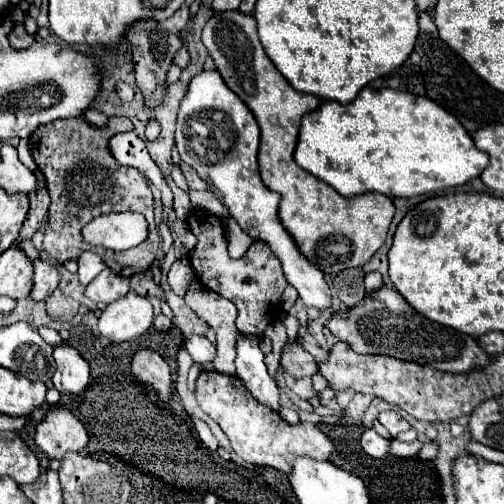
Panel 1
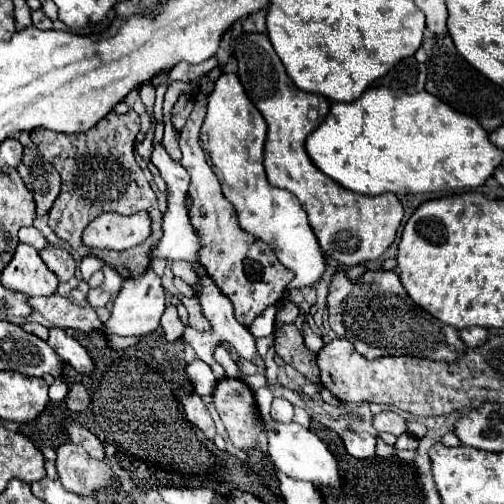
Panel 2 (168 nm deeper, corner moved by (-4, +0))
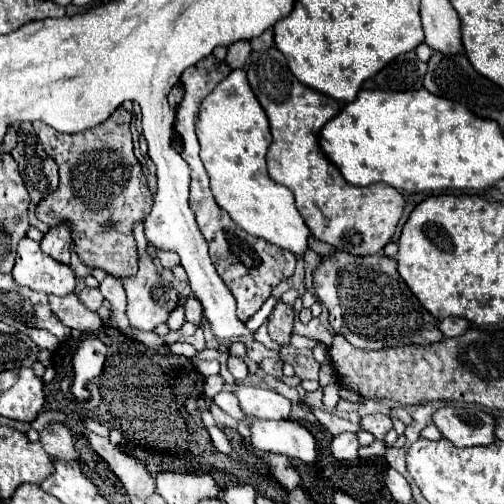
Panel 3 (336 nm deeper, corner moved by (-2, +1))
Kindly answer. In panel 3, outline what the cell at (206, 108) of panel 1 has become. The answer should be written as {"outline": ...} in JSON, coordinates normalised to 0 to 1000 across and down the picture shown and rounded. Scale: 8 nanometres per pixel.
{"outline":[[[460,139],[456,151],[401,198],[389,266],[397,278],[397,313],[417,355],[417,377],[437,413],[444,413],[460,437],[500,468],[599,508],[611,492],[607,476],[615,456],[587,417],[579,381],[540,361],[532,349],[528,302],[540,286],[536,246],[484,139]]]}

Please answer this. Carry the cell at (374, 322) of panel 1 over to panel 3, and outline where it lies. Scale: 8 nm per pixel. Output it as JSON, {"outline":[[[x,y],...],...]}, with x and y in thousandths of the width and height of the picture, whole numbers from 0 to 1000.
{"outline":[[[679,496],[635,508],[635,524],[623,536],[623,579],[651,611],[663,659],[679,663],[706,690],[754,694],[802,683],[841,687],[877,671],[865,631],[845,619],[813,579],[786,536],[786,516],[770,508],[702,508]]]}

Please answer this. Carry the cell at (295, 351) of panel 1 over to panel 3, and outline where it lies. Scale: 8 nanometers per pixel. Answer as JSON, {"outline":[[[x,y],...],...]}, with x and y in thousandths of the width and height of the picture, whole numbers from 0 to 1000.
{"outline":[[[548,599],[540,623],[532,627],[532,655],[540,675],[548,675],[556,687],[567,687],[575,679],[579,667],[579,647],[583,647],[583,611],[563,603],[563,599]]]}

